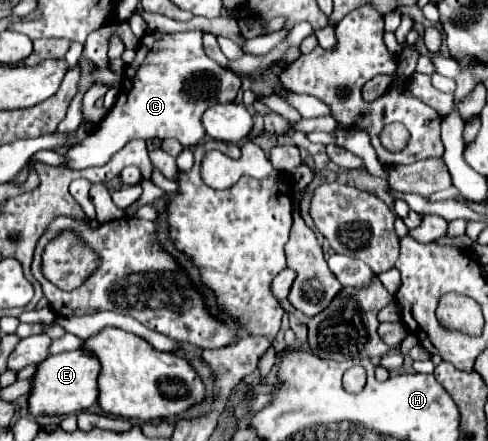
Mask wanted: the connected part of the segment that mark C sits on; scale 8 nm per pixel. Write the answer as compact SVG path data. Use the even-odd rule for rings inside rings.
M200 29L180 33L146 33L138 43L136 59L124 71L116 105L96 125L94 133L86 135L78 147L72 147L68 151L66 167L80 171L86 167L104 165L132 139L172 137L178 139L184 147L196 147L204 137L200 123L204 109L216 103L234 101L240 89L240 77L236 73L222 69L216 61L206 57L202 35L204 33Z

